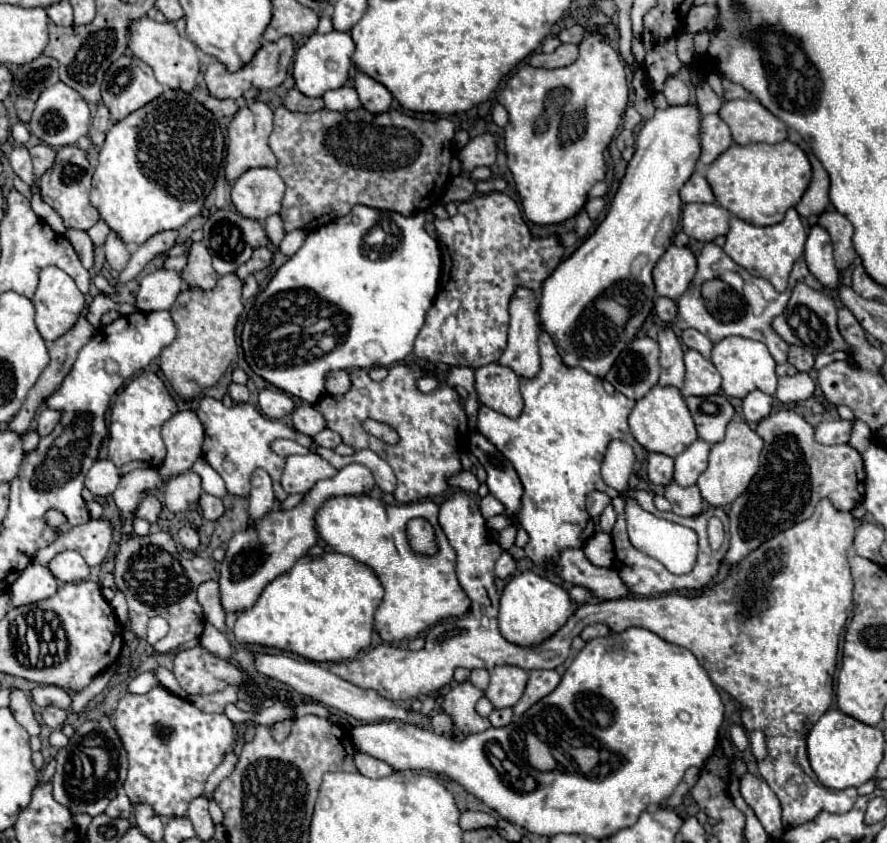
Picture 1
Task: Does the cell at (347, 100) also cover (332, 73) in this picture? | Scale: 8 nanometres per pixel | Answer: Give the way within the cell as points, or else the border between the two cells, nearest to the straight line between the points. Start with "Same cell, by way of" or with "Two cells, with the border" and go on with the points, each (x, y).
Two cells, with the border (322, 98), (326, 92), (329, 92), (330, 90), (340, 89), (341, 87), (344, 87), (347, 83), (349, 83)

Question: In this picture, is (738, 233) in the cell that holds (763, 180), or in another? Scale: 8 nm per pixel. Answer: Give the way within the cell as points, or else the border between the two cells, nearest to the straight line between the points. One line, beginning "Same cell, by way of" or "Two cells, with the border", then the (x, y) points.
Two cells, with the border (732, 216), (739, 217), (739, 219), (743, 219), (743, 221), (753, 225), (766, 227), (780, 223), (785, 218), (785, 213), (790, 208), (795, 208)

